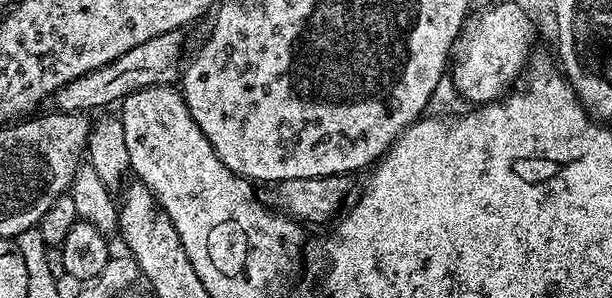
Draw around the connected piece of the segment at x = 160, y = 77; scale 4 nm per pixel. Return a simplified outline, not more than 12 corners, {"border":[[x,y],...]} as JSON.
{"border":[[181,30],[154,35],[54,95],[62,113],[181,76]]}

